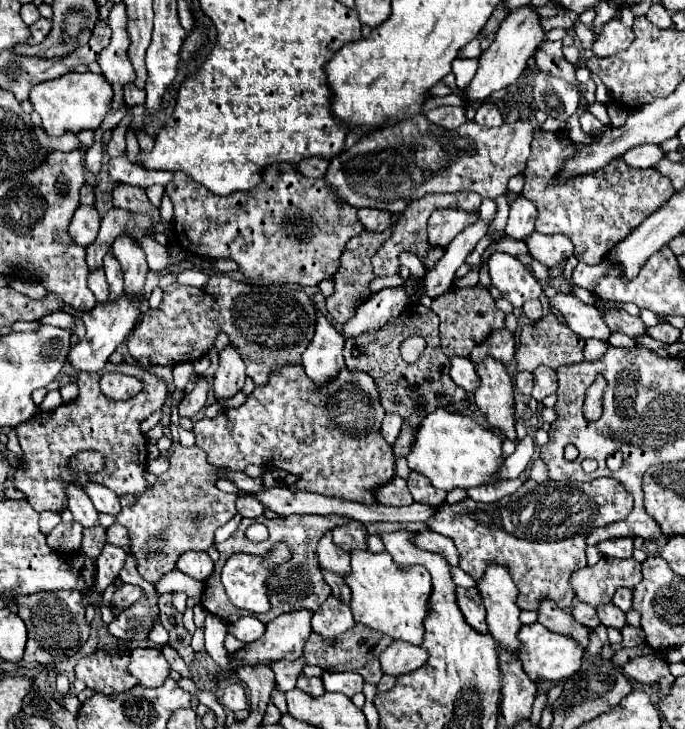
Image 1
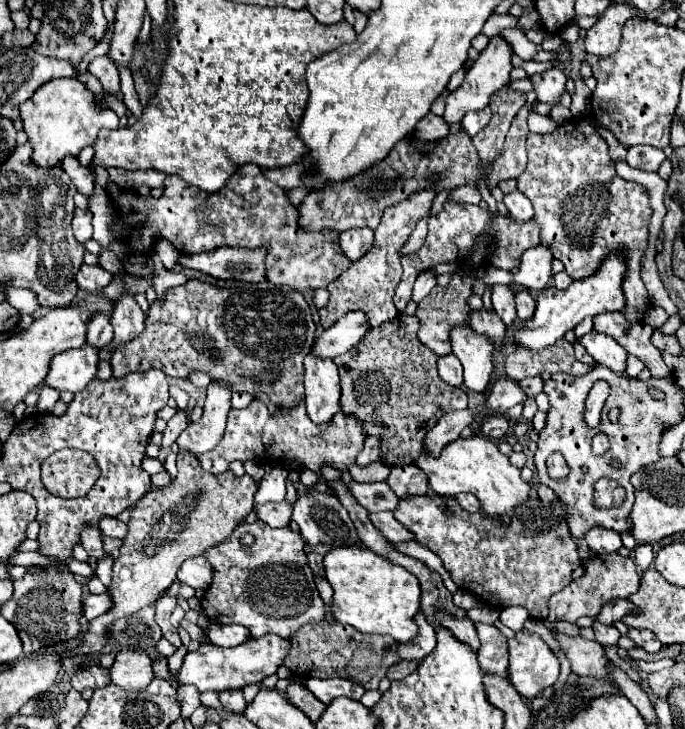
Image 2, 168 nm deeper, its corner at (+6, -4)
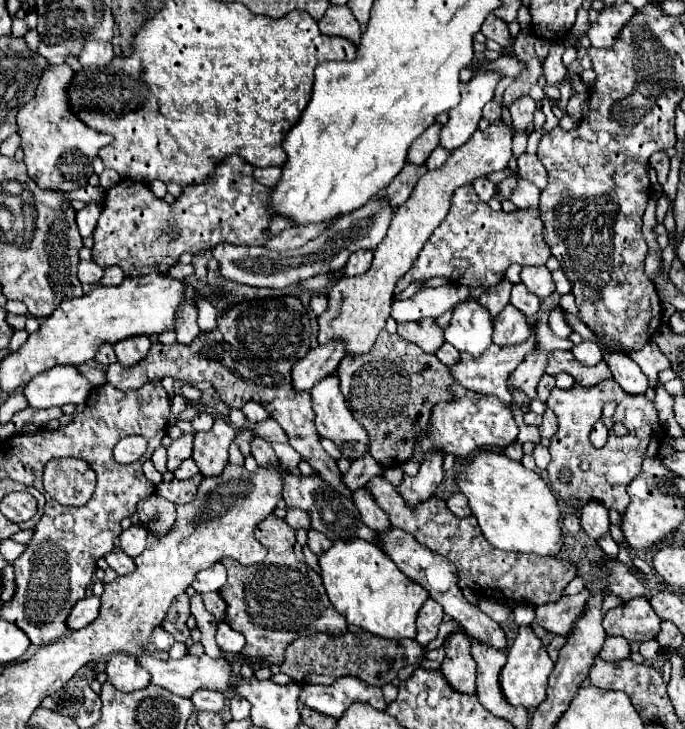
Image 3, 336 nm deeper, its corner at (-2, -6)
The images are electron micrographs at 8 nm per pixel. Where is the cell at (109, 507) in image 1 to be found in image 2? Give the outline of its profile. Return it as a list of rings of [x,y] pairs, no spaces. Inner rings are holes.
[[[103,517],[103,521],[99,521],[99,529],[103,535],[117,537],[117,539],[123,539],[127,533],[127,525],[121,523],[117,517]]]

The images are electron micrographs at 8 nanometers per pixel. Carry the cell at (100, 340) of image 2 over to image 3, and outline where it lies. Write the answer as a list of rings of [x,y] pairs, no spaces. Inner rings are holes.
[[[109,343],[101,345],[101,347],[97,349],[97,353],[95,353],[95,361],[97,361],[99,365],[103,365],[103,367],[109,367],[111,363],[115,363],[117,359],[115,359],[115,353],[113,353],[113,345],[109,345]]]

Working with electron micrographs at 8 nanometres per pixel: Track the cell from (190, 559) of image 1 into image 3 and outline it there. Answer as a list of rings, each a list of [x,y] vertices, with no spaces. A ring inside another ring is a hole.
[[[215,563],[209,569],[203,569],[197,573],[195,581],[193,581],[193,589],[197,593],[209,593],[209,591],[219,591],[225,585],[227,579],[227,571],[221,563]]]

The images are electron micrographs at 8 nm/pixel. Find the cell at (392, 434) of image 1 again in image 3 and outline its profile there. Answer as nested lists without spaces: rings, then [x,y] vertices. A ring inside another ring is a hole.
[[[367,455],[351,463],[351,467],[343,473],[343,483],[345,487],[349,487],[349,491],[355,491],[363,487],[371,477],[381,475],[381,473],[383,473],[383,467],[371,455]]]

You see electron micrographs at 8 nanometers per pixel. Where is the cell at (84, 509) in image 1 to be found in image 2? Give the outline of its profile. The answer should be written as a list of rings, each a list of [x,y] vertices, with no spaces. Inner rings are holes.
[[[87,525],[87,529],[83,529],[83,533],[81,533],[81,545],[83,545],[83,549],[91,557],[95,557],[95,559],[105,557],[103,543],[101,543],[101,531],[95,525]]]

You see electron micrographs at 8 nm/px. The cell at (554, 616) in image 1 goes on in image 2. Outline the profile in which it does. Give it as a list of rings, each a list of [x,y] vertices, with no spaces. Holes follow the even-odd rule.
[[[551,629],[551,635],[559,641],[565,657],[571,663],[571,671],[575,675],[589,675],[589,677],[605,677],[609,679],[605,671],[607,657],[603,653],[603,647],[597,641],[589,641],[579,637],[563,635],[561,631]]]

